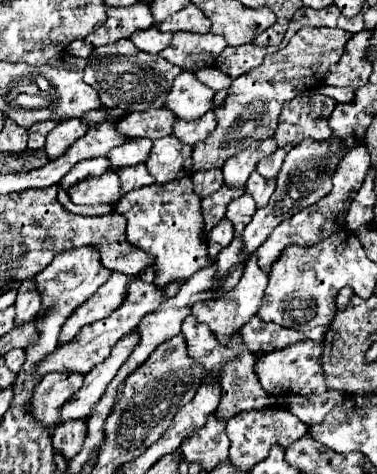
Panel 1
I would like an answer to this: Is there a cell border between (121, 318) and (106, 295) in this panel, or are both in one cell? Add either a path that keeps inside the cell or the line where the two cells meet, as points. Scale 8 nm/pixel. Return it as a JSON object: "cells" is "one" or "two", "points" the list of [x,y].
{"cells":"two","points":[[82,330],[87,324],[94,324],[94,321],[105,319],[110,313],[118,309],[126,300],[127,286],[136,277]]}

